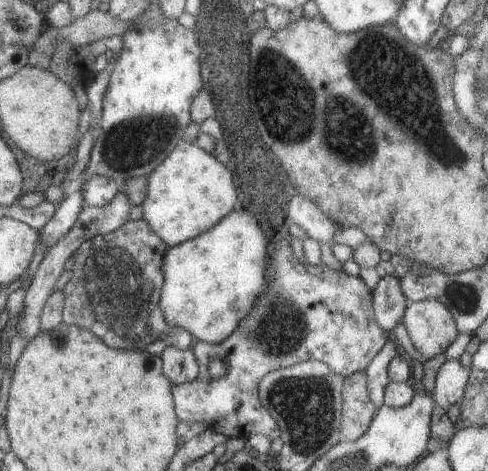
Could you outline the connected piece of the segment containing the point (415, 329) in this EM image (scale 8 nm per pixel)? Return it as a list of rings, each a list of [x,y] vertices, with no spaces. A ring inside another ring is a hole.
[[[436,298],[410,302],[403,324],[412,344],[425,359],[445,352],[459,334],[452,313]]]

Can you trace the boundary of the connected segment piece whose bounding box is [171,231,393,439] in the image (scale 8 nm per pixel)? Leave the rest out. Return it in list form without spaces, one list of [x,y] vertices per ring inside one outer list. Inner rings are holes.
[[[285,231],[279,234],[271,246],[273,252],[269,256],[266,271],[266,279],[270,278],[270,283],[266,287],[266,292],[260,294],[256,308],[252,308],[250,314],[238,322],[238,328],[218,344],[202,341],[194,341],[192,344],[191,349],[200,366],[198,376],[194,382],[172,385],[171,388],[179,420],[190,425],[195,422],[206,422],[208,429],[216,430],[230,438],[248,439],[251,434],[256,433],[264,434],[271,439],[278,438],[282,430],[258,398],[258,386],[266,374],[306,360],[314,360],[328,364],[338,376],[348,378],[355,372],[366,370],[376,354],[393,337],[391,331],[384,330],[376,322],[374,292],[366,286],[360,276],[348,275],[344,270],[330,269],[324,264],[300,264],[290,244],[290,237]],[[212,358],[222,358],[228,364],[228,374],[212,378],[208,372],[208,364]]]

